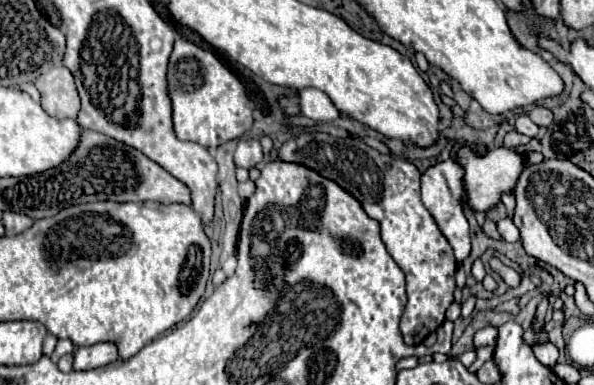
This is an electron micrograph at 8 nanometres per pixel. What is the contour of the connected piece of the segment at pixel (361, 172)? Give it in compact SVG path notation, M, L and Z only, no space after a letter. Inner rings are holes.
M303 133L285 141L277 149L277 159L303 165L335 181L361 203L371 219L379 221L381 239L407 279L407 305L399 323L403 341L407 345L423 343L443 323L445 311L453 303L457 263L453 261L453 249L449 249L431 213L421 203L421 173L417 167L405 159L381 155L359 139L341 139L327 133Z

